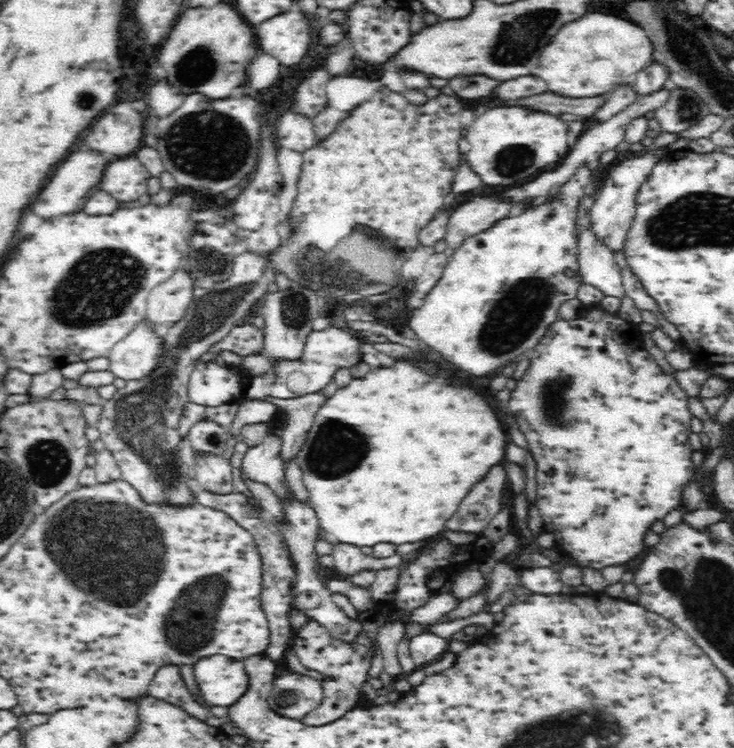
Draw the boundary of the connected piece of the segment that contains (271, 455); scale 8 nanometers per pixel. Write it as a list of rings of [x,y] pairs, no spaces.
[[[270,432],[258,446],[249,447],[241,460],[241,476],[267,484],[278,499],[287,496],[282,485],[286,461],[281,457],[282,437]]]

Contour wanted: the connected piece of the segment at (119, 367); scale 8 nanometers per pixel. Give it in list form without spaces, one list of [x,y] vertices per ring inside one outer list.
[[[142,320],[137,328],[138,330],[133,330],[114,344],[107,357],[109,372],[115,378],[138,381],[149,376],[159,366],[159,359],[163,354],[160,332],[152,331],[146,320]]]

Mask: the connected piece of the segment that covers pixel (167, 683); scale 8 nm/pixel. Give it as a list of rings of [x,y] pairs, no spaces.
[[[166,665],[160,670],[162,674],[154,676],[154,680],[148,690],[148,695],[159,701],[166,701],[174,706],[180,706],[191,717],[206,723],[206,725],[220,728],[223,718],[216,717],[209,708],[200,708],[194,702],[193,695],[182,680],[180,667],[176,665]]]

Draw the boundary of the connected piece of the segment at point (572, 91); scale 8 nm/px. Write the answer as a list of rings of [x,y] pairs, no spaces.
[[[586,14],[574,26],[562,26],[540,58],[540,66],[532,72],[548,82],[548,90],[560,96],[586,98],[598,96],[622,84],[630,74],[654,61],[651,40],[646,32],[622,18],[610,14]]]

